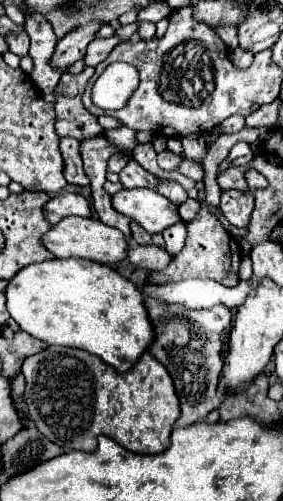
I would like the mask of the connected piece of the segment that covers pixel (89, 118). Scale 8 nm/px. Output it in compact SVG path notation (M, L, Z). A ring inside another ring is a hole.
M85 67L79 75L61 75L55 87L55 131L59 137L73 137L83 141L101 137L105 133L105 129L97 123L97 117L81 103L81 95L93 71L93 67Z

